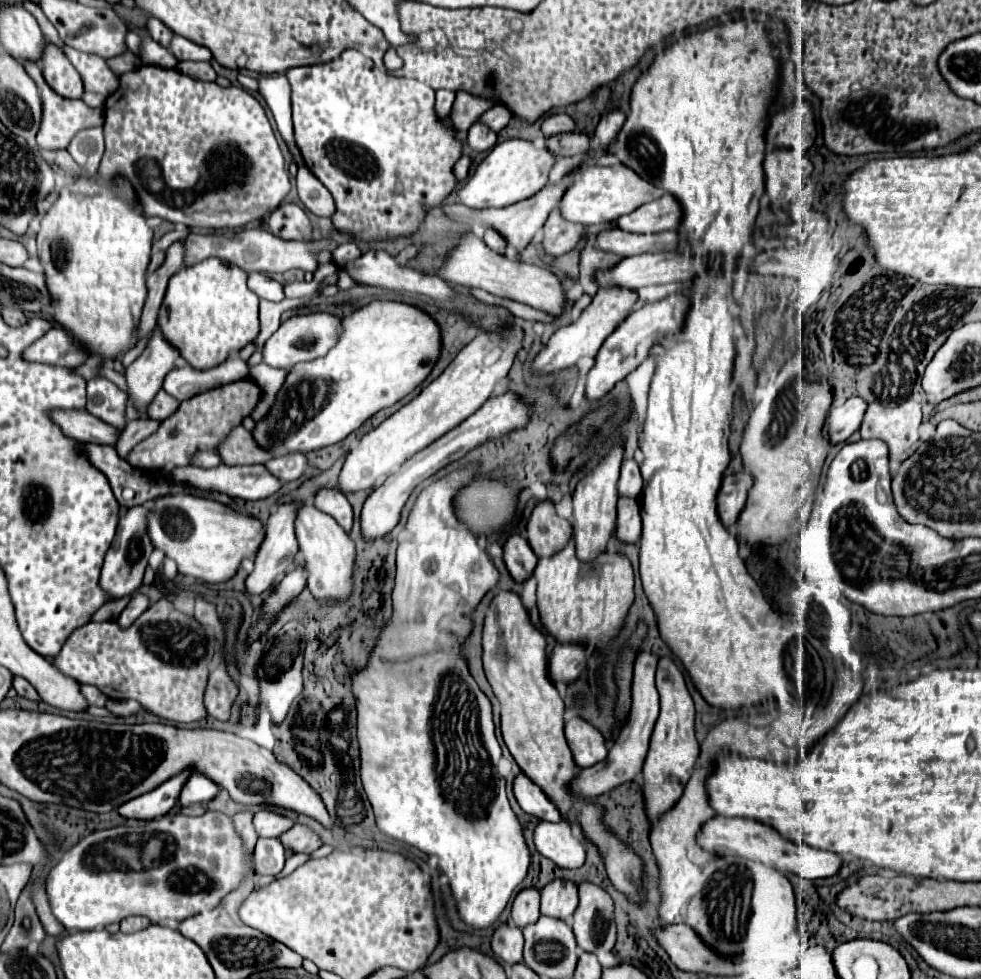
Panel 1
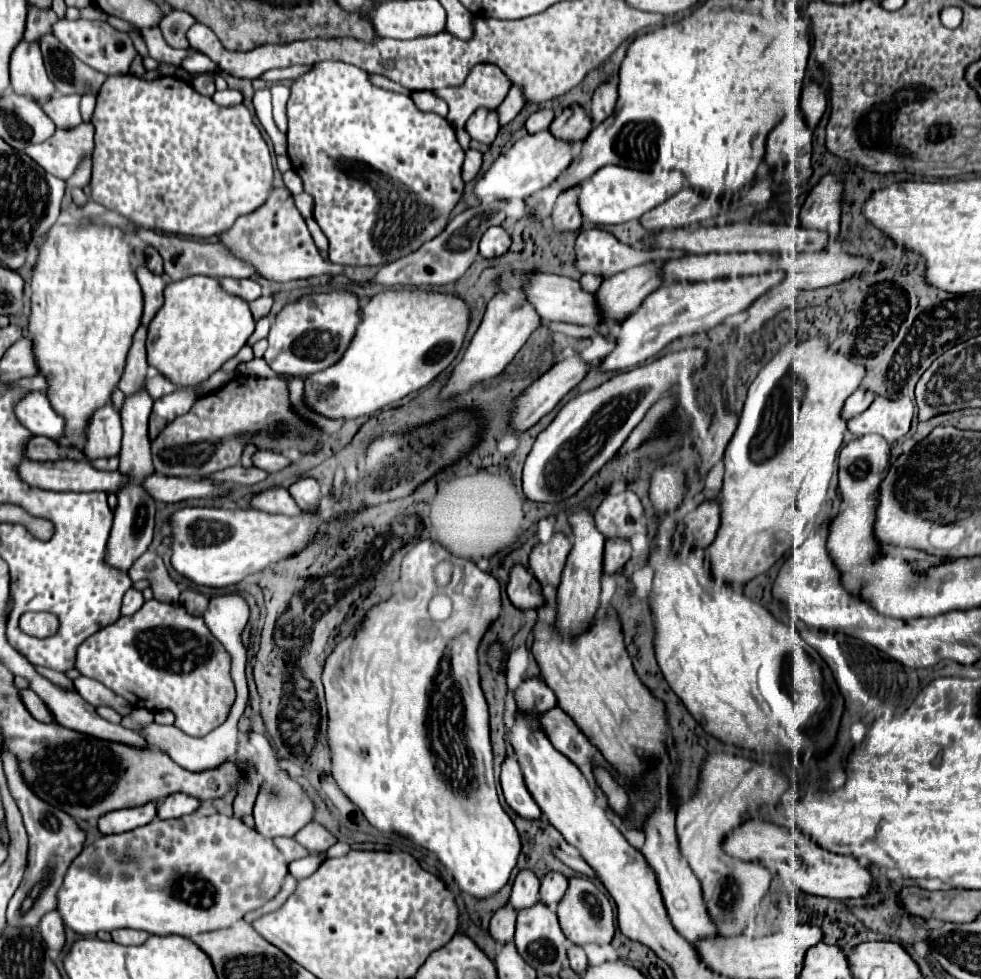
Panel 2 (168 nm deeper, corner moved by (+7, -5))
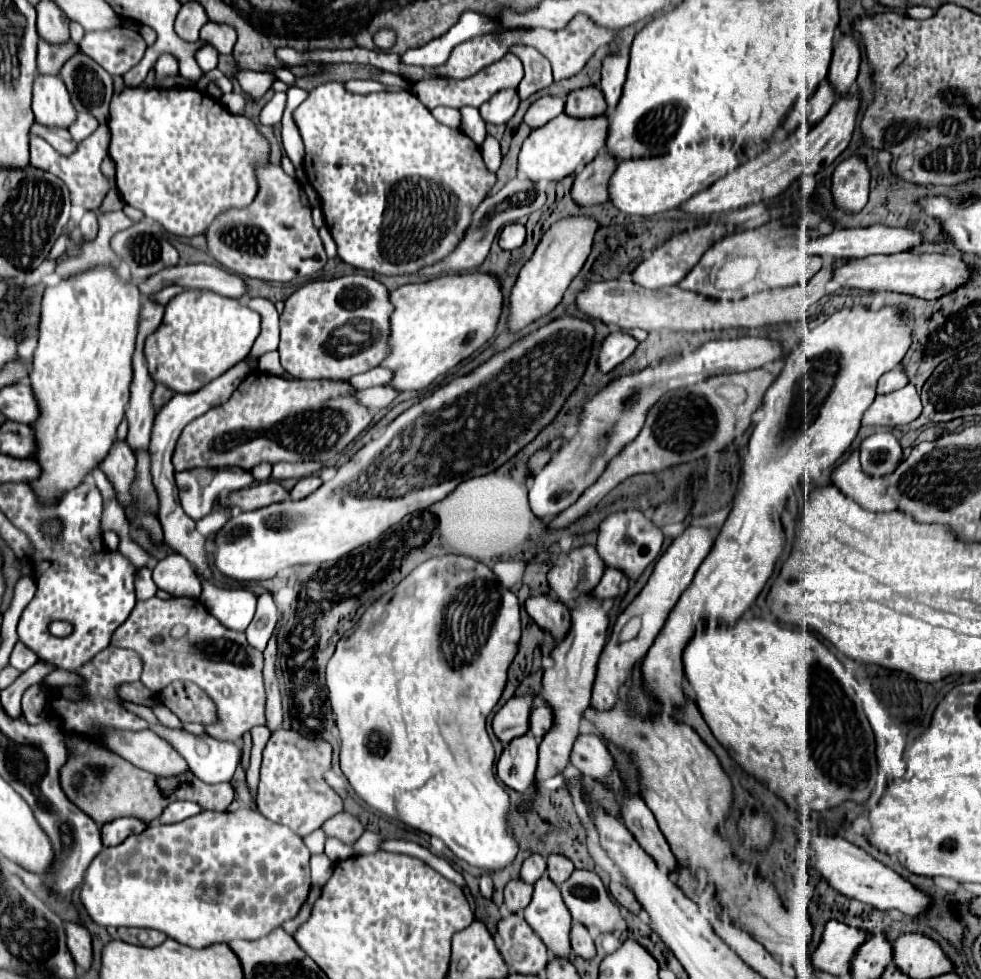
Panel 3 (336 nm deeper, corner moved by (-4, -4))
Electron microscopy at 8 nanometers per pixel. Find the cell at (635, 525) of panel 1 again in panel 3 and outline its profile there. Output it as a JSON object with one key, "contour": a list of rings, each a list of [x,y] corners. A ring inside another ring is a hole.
{"contour":[[[605,569],[601,583],[593,591],[595,591],[595,595],[599,595],[599,599],[607,601],[607,599],[623,597],[627,593],[627,589],[629,589],[629,579],[621,571]]]}

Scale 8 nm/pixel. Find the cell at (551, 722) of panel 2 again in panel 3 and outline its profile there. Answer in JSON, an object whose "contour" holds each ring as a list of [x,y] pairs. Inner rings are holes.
{"contour":[[[539,703],[539,707],[535,707],[535,711],[531,711],[531,725],[529,725],[529,731],[531,731],[535,737],[541,739],[551,727],[553,727],[553,713],[551,713],[551,707]]]}

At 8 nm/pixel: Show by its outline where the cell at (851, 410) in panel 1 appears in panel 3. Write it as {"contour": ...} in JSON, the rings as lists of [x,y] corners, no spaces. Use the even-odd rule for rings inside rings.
{"contour":[[[899,365],[895,367],[893,371],[885,373],[881,379],[879,379],[879,385],[877,385],[877,393],[879,395],[885,395],[885,393],[891,393],[891,391],[897,391],[901,387],[905,387],[909,383],[909,377],[905,373],[905,369]]]}

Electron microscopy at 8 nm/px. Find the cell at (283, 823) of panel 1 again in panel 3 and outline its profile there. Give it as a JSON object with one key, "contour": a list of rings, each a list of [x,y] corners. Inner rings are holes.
{"contour":[[[277,729],[263,749],[261,781],[257,789],[259,813],[287,825],[297,835],[307,837],[327,819],[343,811],[343,799],[327,785],[325,773],[331,769],[333,749],[323,737],[299,735],[297,731]]]}

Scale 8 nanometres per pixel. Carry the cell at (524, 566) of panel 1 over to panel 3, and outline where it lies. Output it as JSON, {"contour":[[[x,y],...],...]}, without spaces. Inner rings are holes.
{"contour":[[[549,595],[529,597],[525,603],[525,609],[543,631],[555,637],[555,641],[567,635],[567,627],[571,627],[571,623],[569,623],[567,607],[561,601],[555,601]]]}

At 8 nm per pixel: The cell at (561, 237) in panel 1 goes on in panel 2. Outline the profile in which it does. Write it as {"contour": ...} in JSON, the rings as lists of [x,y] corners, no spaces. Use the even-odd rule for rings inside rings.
{"contour":[[[566,190],[558,196],[552,210],[552,226],[556,232],[576,232],[582,226],[582,216],[576,204],[576,190]]]}

